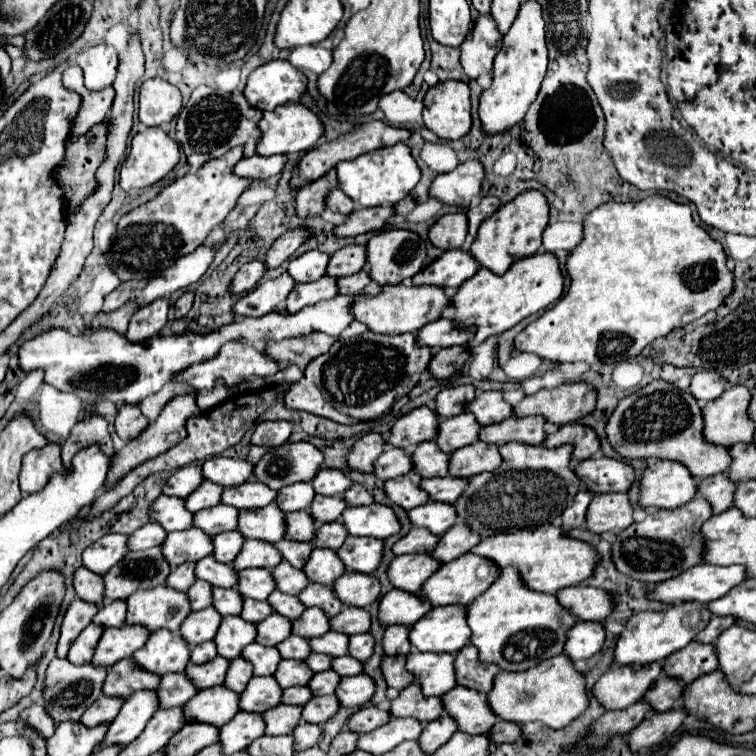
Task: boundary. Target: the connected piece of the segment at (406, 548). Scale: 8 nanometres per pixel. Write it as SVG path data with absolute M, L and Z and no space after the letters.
M411 528L411 532L407 536L403 536L395 546L393 552L397 556L401 554L425 554L425 552L433 552L435 544L439 542L439 536L435 536L433 532L427 532L427 528Z

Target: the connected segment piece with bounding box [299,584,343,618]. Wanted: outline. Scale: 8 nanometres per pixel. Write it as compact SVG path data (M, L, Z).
M309 584L301 594L299 600L309 608L309 606L319 606L323 608L331 618L337 616L343 610L343 602L335 596L335 592L329 586L323 584Z

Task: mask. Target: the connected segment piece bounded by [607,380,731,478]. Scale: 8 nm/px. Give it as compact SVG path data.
M655 380L647 384L645 388L637 390L635 394L623 398L615 412L609 416L607 422L607 438L611 446L623 456L623 458L667 458L667 460L677 460L689 468L689 472L695 478L707 478L719 472L727 472L727 464L731 464L731 456L727 456L727 448L719 444L711 444L703 436L703 414L701 406L691 396L689 390L681 390L675 384L667 380Z

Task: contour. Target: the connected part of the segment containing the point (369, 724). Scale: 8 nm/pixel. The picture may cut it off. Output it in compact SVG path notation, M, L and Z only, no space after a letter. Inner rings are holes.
M365 706L359 708L347 722L349 730L361 734L361 732L371 732L377 726L387 724L387 720L391 720L391 712L389 710L381 710L377 706Z

